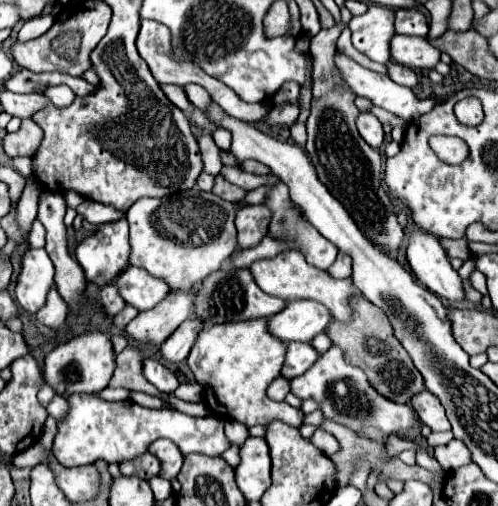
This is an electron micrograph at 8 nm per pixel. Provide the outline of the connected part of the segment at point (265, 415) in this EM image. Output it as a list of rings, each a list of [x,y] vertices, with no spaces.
[[[246,319],[238,323],[222,323],[210,329],[202,329],[190,355],[188,365],[200,385],[204,385],[204,401],[218,417],[234,419],[252,425],[268,425],[280,419],[288,425],[300,427],[304,413],[290,407],[286,401],[272,401],[266,395],[266,387],[280,375],[286,359],[286,343],[272,337],[266,319]]]

